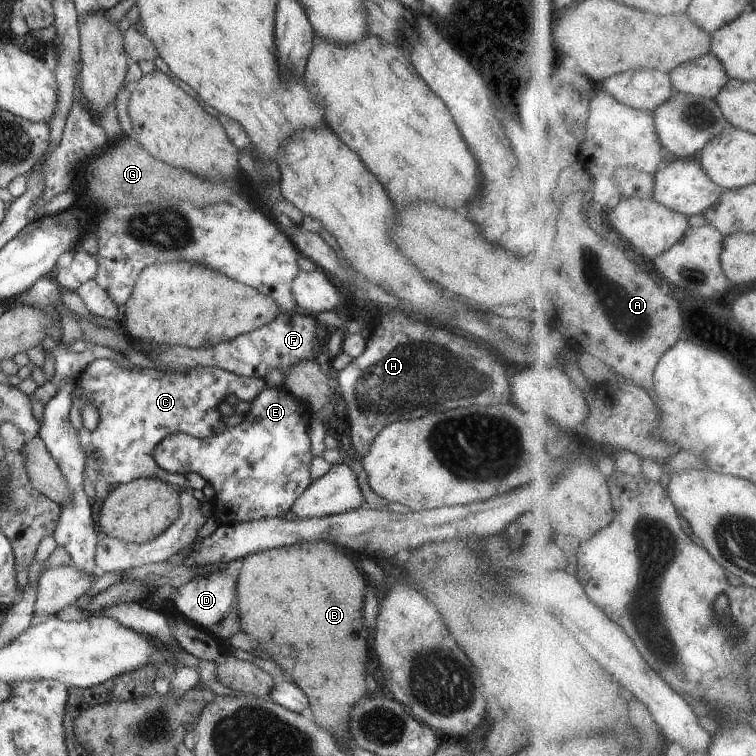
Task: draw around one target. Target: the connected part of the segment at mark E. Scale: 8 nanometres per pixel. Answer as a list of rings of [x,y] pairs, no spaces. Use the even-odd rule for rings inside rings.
[[[266,388],[250,400],[252,405],[244,421],[218,436],[198,439],[176,433],[166,436],[154,448],[154,460],[160,468],[176,474],[195,472],[215,490],[209,513],[218,526],[290,516],[294,502],[312,484],[308,426],[312,415],[302,402],[283,388]]]

